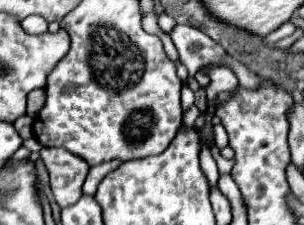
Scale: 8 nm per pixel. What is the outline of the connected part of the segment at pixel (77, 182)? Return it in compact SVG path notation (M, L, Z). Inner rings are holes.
M41 148L41 158L43 158L43 162L45 162L47 170L49 170L51 190L53 190L53 196L55 196L57 204L59 204L61 208L67 208L67 206L75 204L75 202L83 196L81 188L83 188L83 182L85 182L85 178L87 178L89 164L87 164L83 158L71 154L69 150L63 150L63 148Z

